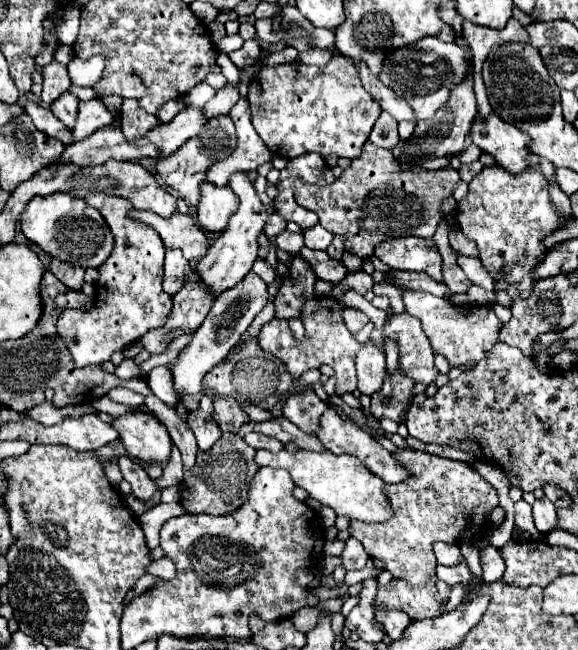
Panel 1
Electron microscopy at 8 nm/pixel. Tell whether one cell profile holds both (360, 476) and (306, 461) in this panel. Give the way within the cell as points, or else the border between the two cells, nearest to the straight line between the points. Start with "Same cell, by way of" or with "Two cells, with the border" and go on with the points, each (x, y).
Same cell, by way of (333, 473)

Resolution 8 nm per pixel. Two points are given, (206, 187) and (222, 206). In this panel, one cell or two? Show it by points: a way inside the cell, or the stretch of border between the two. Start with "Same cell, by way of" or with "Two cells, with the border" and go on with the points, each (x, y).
Same cell, by way of (214, 196)

